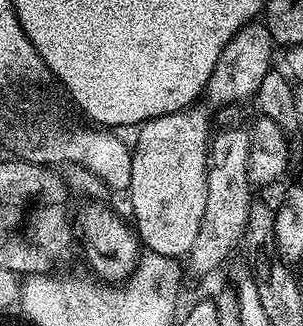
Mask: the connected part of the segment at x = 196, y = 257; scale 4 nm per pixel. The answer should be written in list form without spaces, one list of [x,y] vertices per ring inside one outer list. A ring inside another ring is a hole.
[[[245,129],[222,130],[213,135],[210,143],[212,161],[208,172],[208,204],[204,204],[200,232],[196,232],[196,244],[192,244],[188,255],[190,270],[194,274],[212,273],[233,252],[234,245],[243,241],[252,205],[252,187],[248,180],[249,151],[250,135]]]

